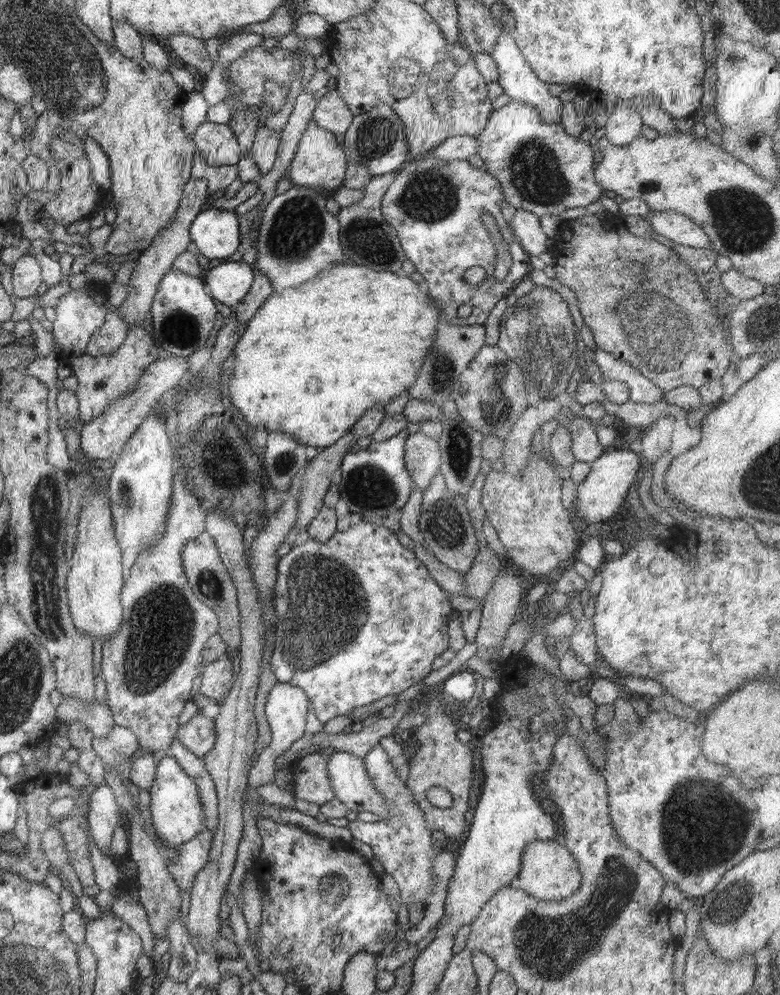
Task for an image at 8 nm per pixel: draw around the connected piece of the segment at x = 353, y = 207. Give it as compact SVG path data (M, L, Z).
M397 172L387 173L381 176L374 176L368 182L368 185L362 189L364 196L362 200L341 207L337 214L339 225L341 226L340 238L341 245L347 259L358 264L366 264L371 269L378 270L396 270L396 274L407 274L402 272L403 262L407 259L400 239L394 227L384 218L381 211L381 200L390 183L394 181Z

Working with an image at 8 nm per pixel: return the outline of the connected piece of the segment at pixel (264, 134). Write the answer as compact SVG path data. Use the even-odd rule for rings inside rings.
M265 124L258 127L251 148L251 157L258 164L262 175L272 170L279 149L281 132L268 128Z

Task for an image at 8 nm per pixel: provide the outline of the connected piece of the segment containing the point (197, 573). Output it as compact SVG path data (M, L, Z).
M206 531L200 536L190 540L182 550L182 568L186 579L192 588L193 594L206 606L216 612L219 618L219 630L217 633L229 646L229 651L236 651L241 645L240 613L238 606L238 589L230 578L228 569L224 567L219 556L216 542Z

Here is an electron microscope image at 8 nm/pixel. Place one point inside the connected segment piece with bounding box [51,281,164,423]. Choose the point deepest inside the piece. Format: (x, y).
(102, 379)

